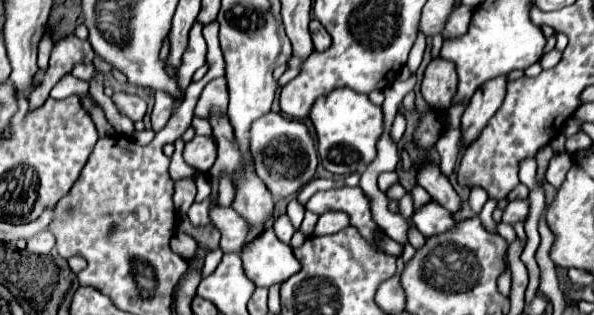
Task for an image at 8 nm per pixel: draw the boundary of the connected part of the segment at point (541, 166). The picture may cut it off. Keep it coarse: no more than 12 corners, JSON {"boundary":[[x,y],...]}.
{"boundary":[[544,146],[536,154],[538,186],[542,186],[548,162],[554,156],[552,146]]}

